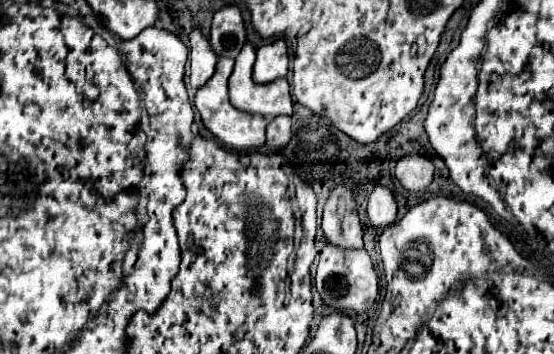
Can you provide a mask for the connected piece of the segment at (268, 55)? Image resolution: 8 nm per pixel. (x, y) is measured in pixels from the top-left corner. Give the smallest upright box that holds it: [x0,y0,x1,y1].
[254,40,288,84]

